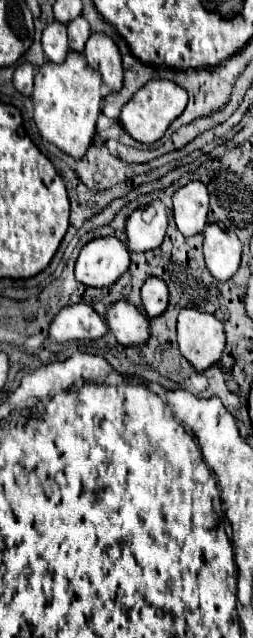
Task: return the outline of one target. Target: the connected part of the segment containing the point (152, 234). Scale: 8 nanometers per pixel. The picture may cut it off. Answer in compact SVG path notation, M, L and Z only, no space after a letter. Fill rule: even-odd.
M159 200L153 202L153 208L155 208L155 216L151 222L145 222L141 218L141 208L137 208L129 214L127 224L125 224L125 234L127 234L127 248L131 252L153 250L165 238L169 210Z

